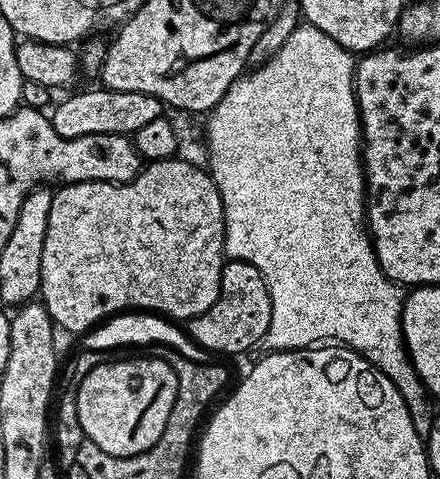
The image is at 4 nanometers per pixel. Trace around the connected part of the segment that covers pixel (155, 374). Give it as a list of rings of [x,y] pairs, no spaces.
[[[142,355],[126,361],[102,360],[77,389],[79,423],[86,438],[107,455],[130,457],[147,451],[163,435],[167,415],[175,407],[175,371],[157,357]]]

